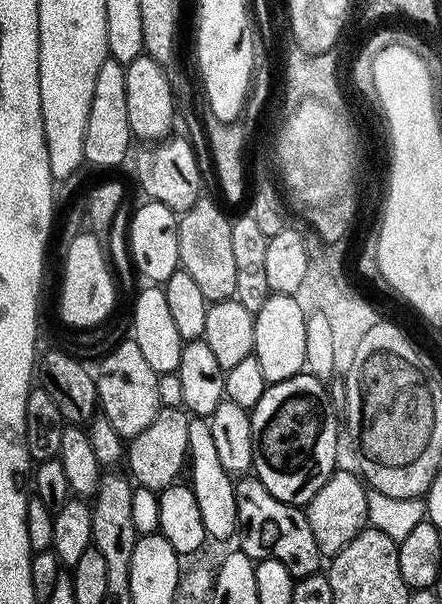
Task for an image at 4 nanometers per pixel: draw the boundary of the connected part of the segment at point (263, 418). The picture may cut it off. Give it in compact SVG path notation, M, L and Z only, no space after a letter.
M309 373L294 375L279 383L269 384L260 401L250 411L252 449L254 450L253 474L264 485L266 492L285 503L295 505L309 503L336 470L334 462L338 459L340 419L339 416L338 419L334 416L334 407L326 396L326 386L327 384L315 375Z

